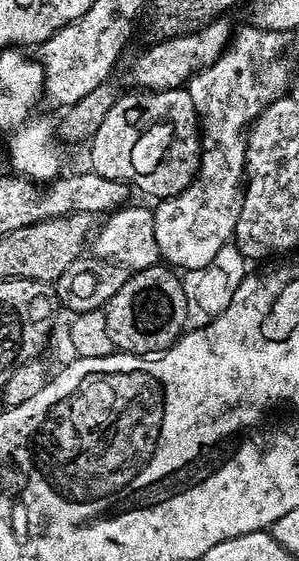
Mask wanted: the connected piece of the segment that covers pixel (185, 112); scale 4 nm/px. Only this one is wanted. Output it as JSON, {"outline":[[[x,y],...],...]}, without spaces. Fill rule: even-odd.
{"outline":[[[188,88],[122,92],[117,98],[115,107],[107,111],[103,123],[88,142],[89,165],[92,172],[103,179],[125,182],[134,190],[142,189],[150,193],[153,199],[164,199],[179,195],[197,175],[201,166],[201,130],[195,120],[193,104]]]}

